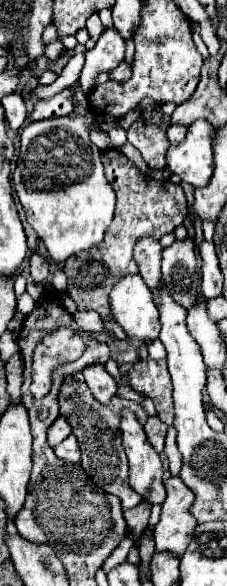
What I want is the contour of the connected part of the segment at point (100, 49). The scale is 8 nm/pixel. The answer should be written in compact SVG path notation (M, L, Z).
M111 26L101 34L95 48L91 48L85 54L85 66L83 66L81 78L79 78L85 94L89 94L93 90L95 76L99 72L109 72L111 68L115 68L123 60L123 56L125 56L125 40Z

